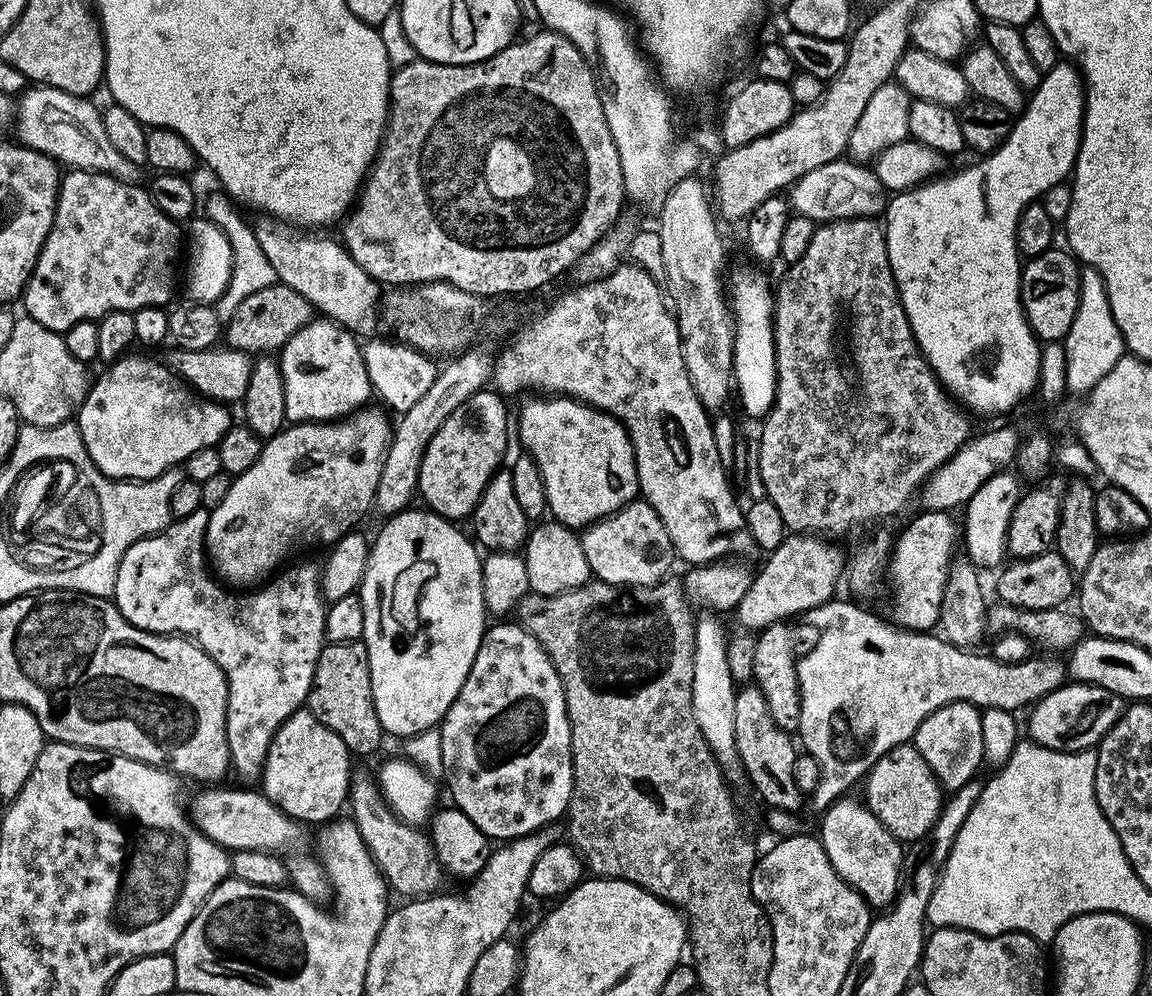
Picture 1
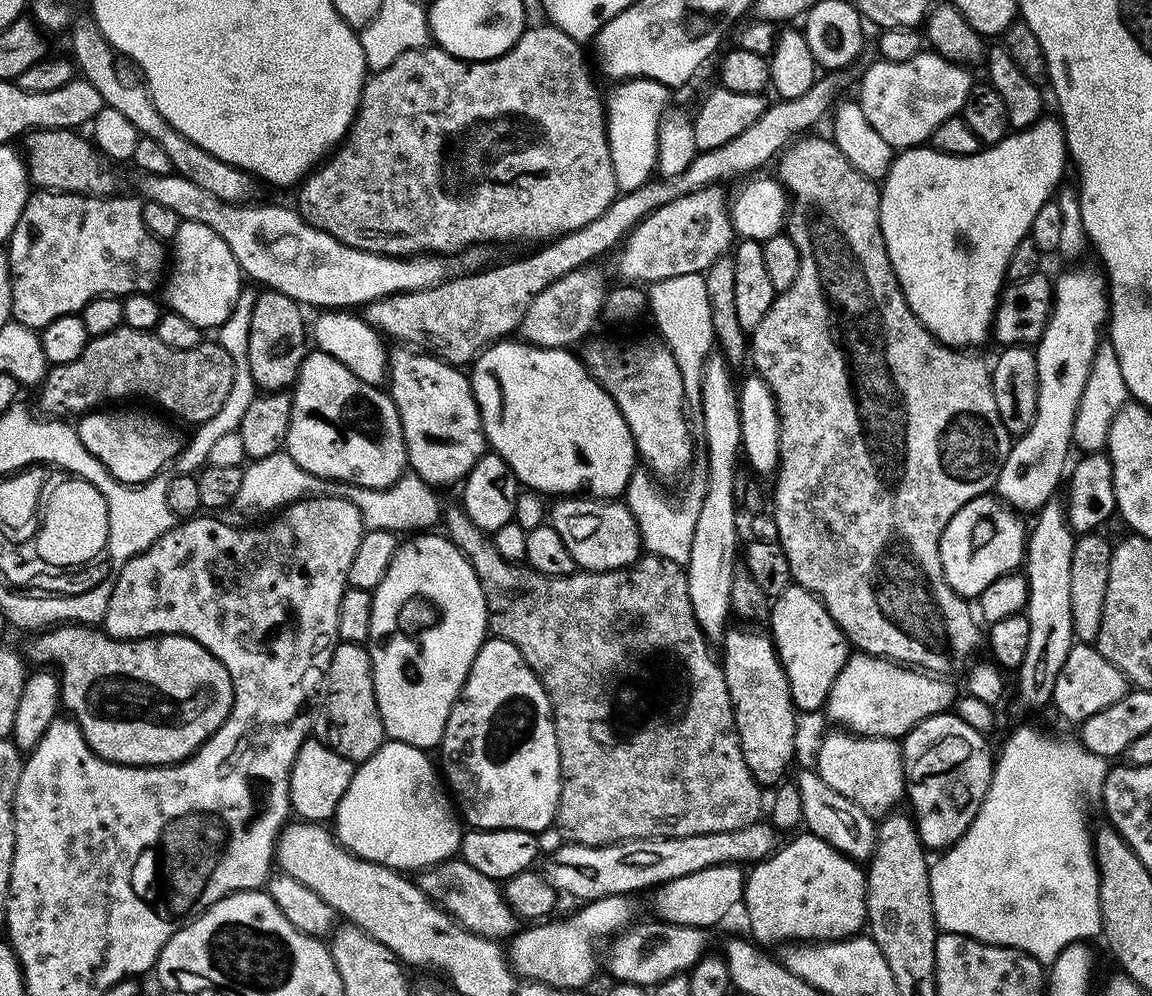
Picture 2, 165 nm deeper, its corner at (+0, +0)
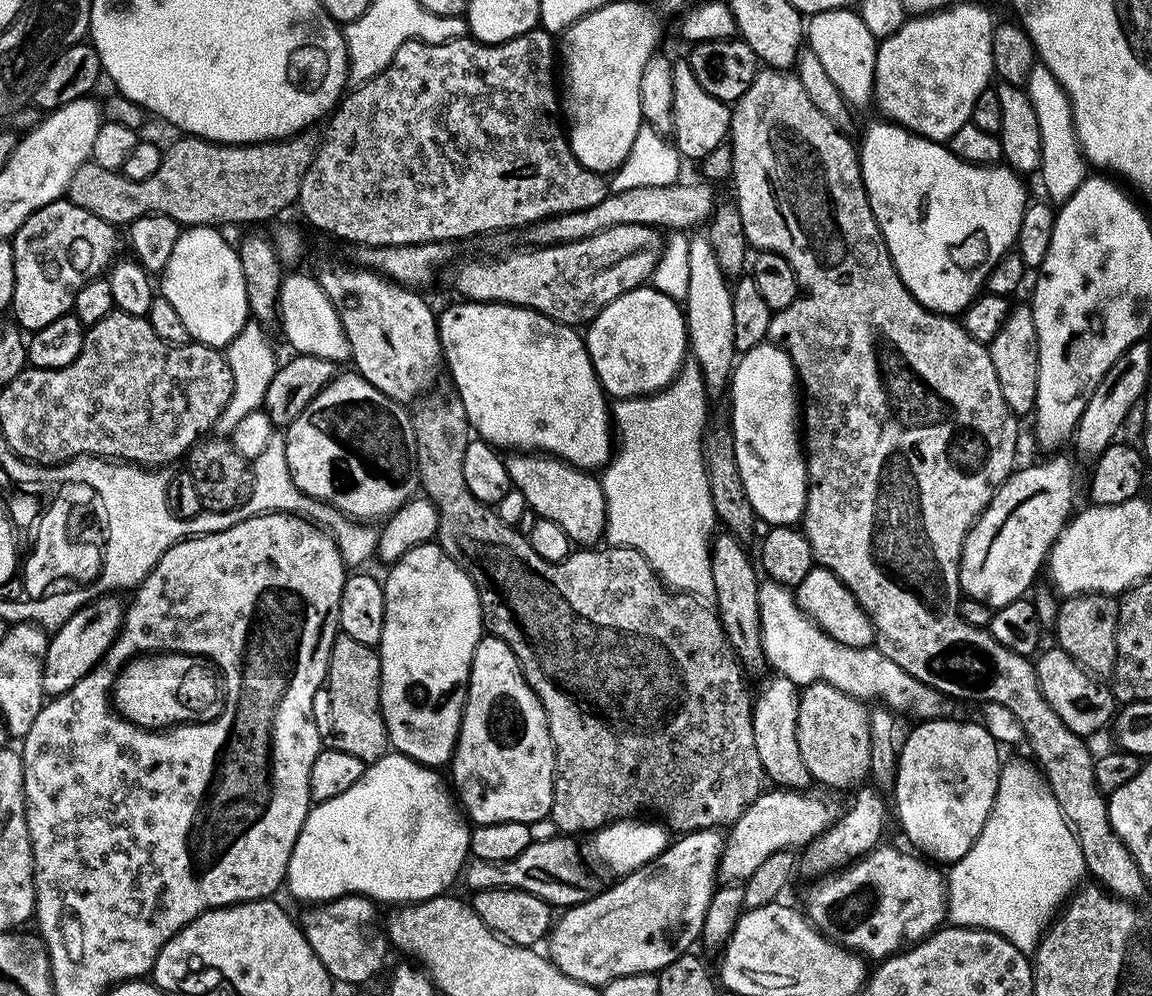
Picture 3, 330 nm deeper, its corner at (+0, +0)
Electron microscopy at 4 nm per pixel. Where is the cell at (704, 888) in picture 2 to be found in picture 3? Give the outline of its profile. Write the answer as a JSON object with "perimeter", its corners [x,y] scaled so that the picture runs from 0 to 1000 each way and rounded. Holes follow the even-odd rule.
{"perimeter":[[[676,789],[668,793],[661,794],[660,800],[635,828],[628,844],[628,856],[625,862],[624,883],[628,886],[648,886],[651,878],[668,861],[668,857],[683,855],[685,853],[694,853],[707,842],[712,839],[719,831],[721,831],[727,819],[727,811],[721,807],[715,799],[704,799],[701,793],[688,793]]]}

